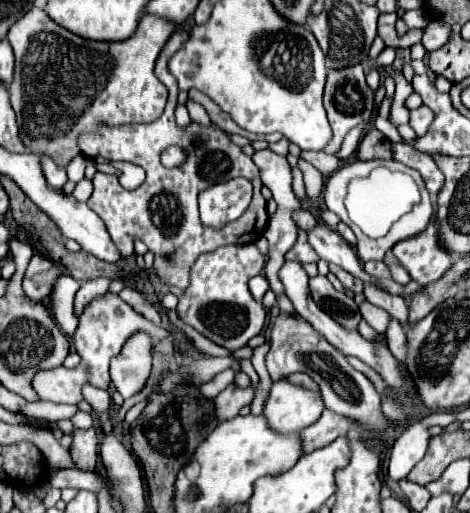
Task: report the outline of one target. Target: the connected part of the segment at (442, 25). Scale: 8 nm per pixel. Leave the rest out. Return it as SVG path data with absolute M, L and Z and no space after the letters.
M432 18L428 27L424 29L424 35L422 35L422 45L428 49L428 51L436 51L444 45L444 41L448 41L450 37L451 28L443 20Z

